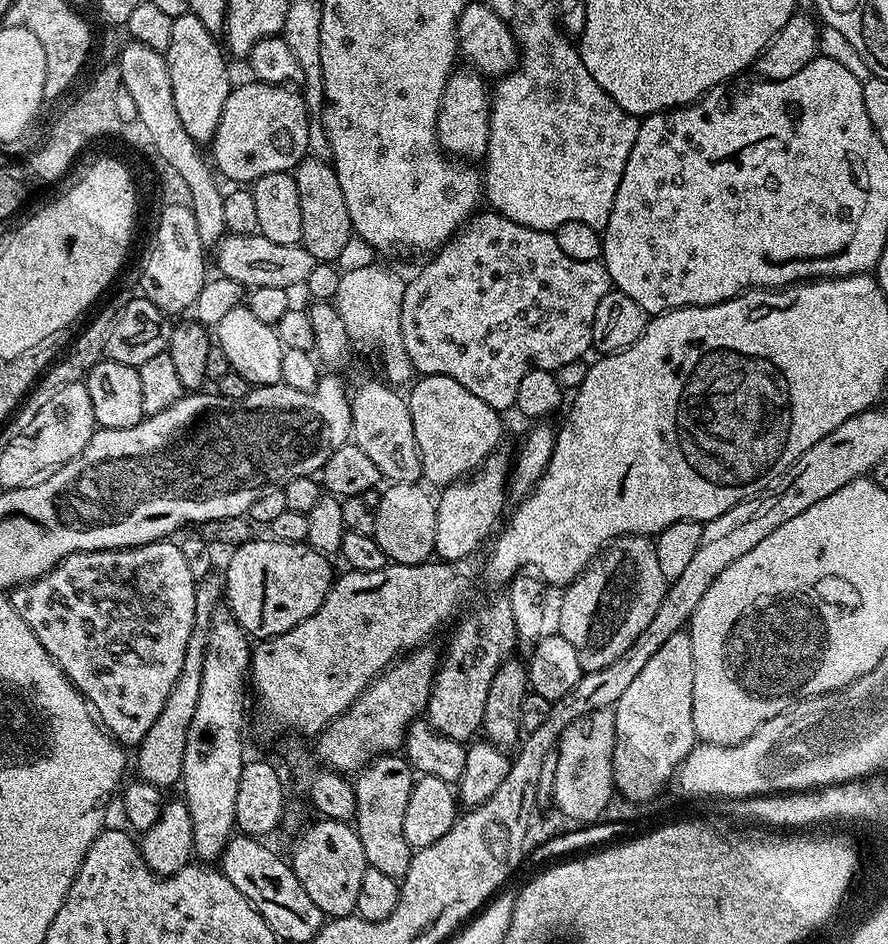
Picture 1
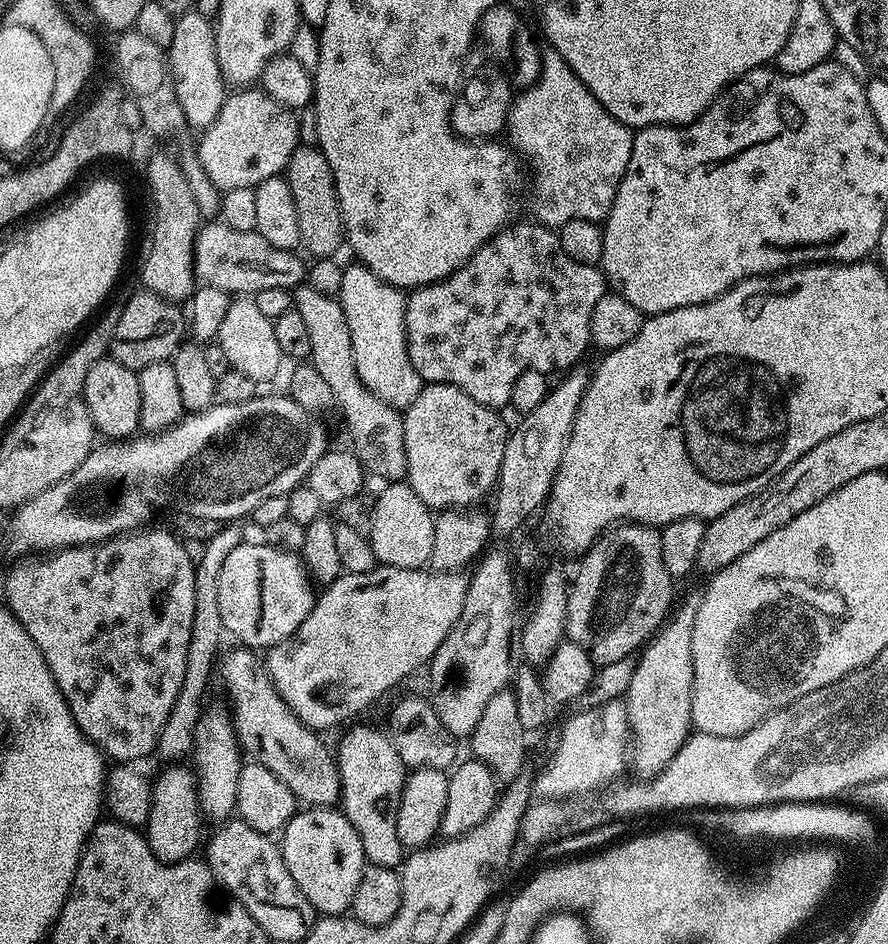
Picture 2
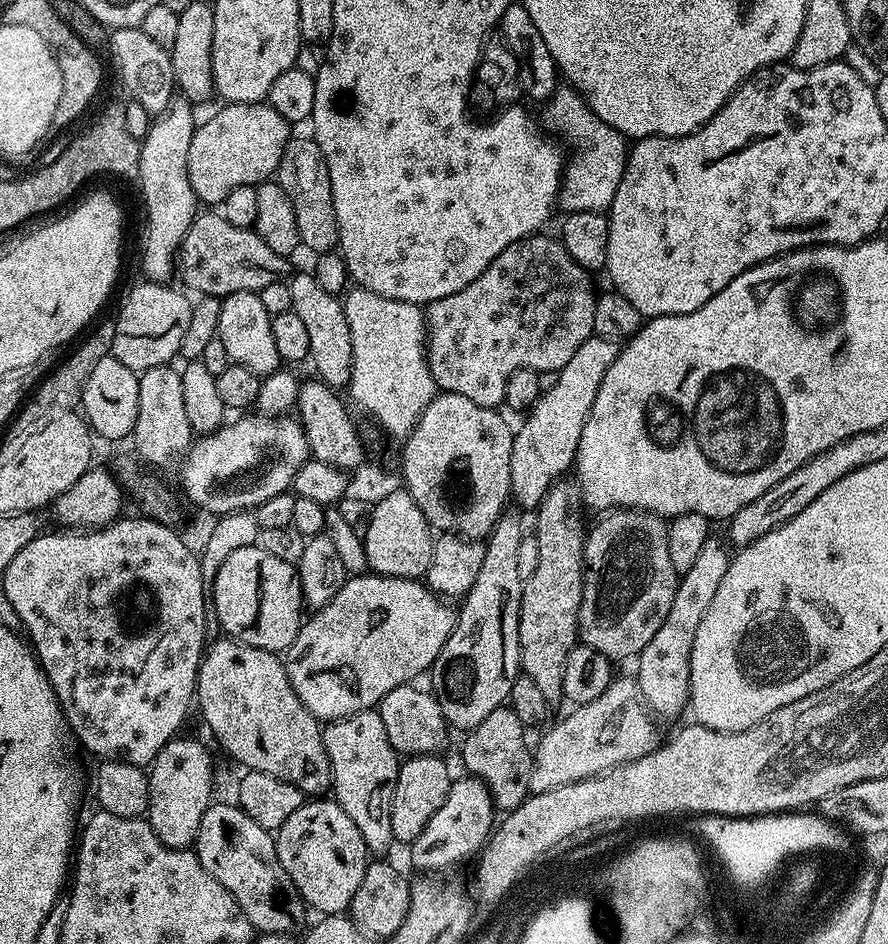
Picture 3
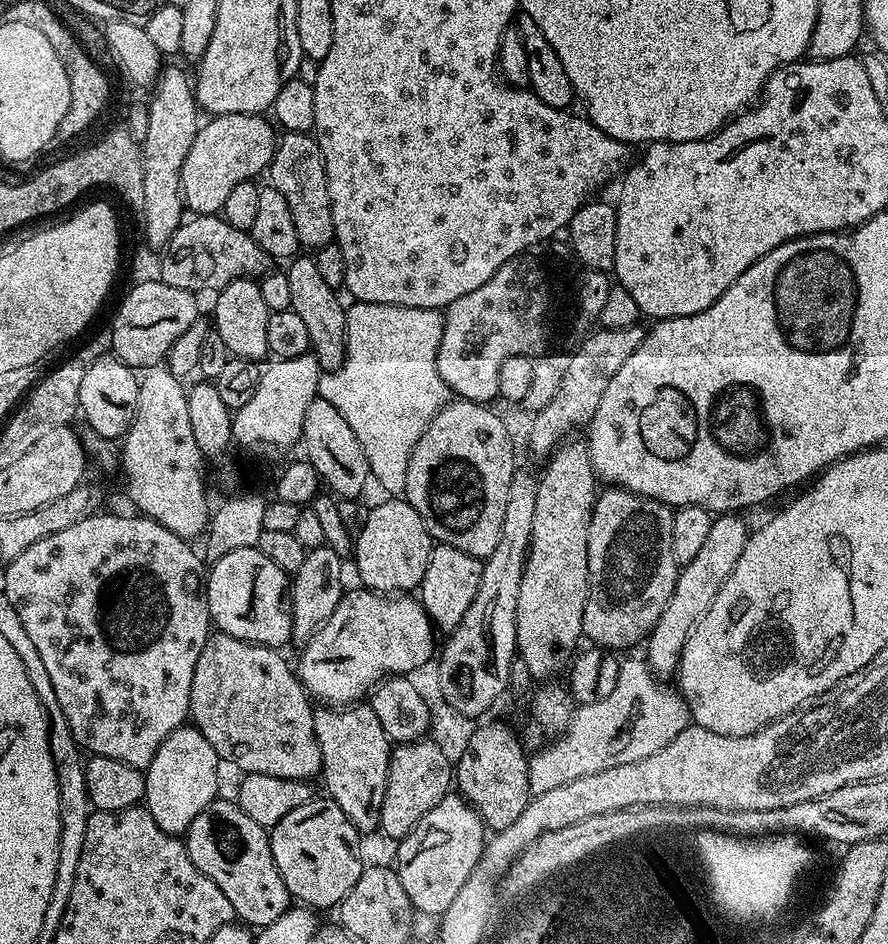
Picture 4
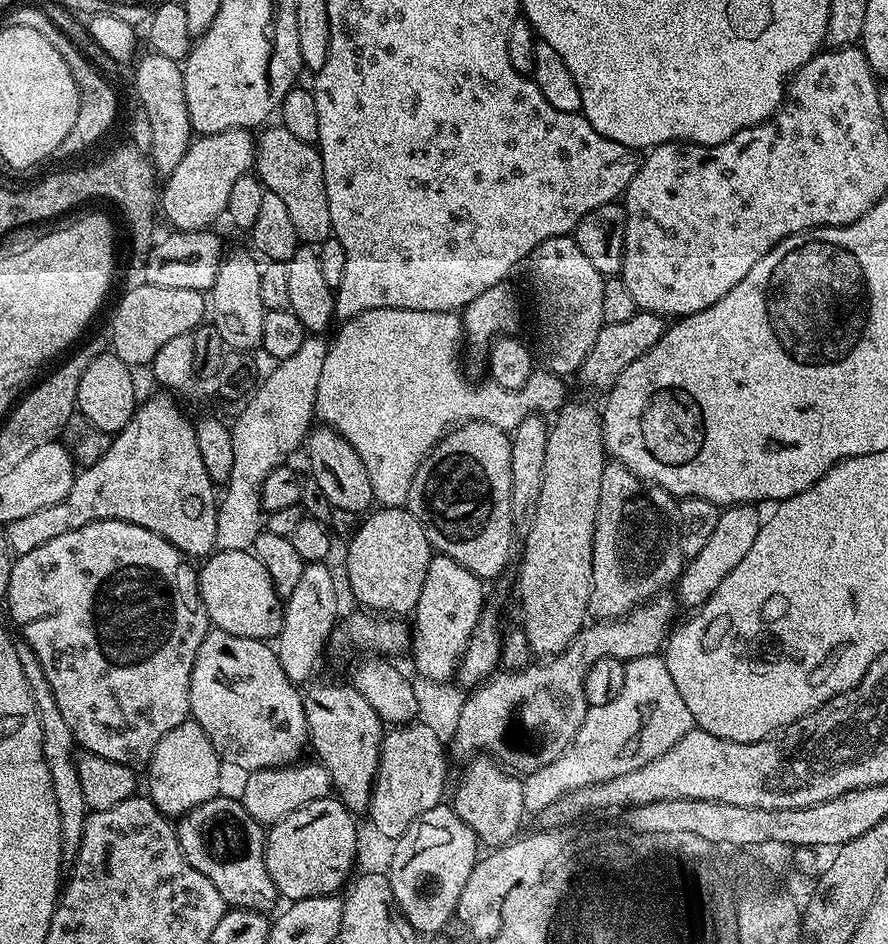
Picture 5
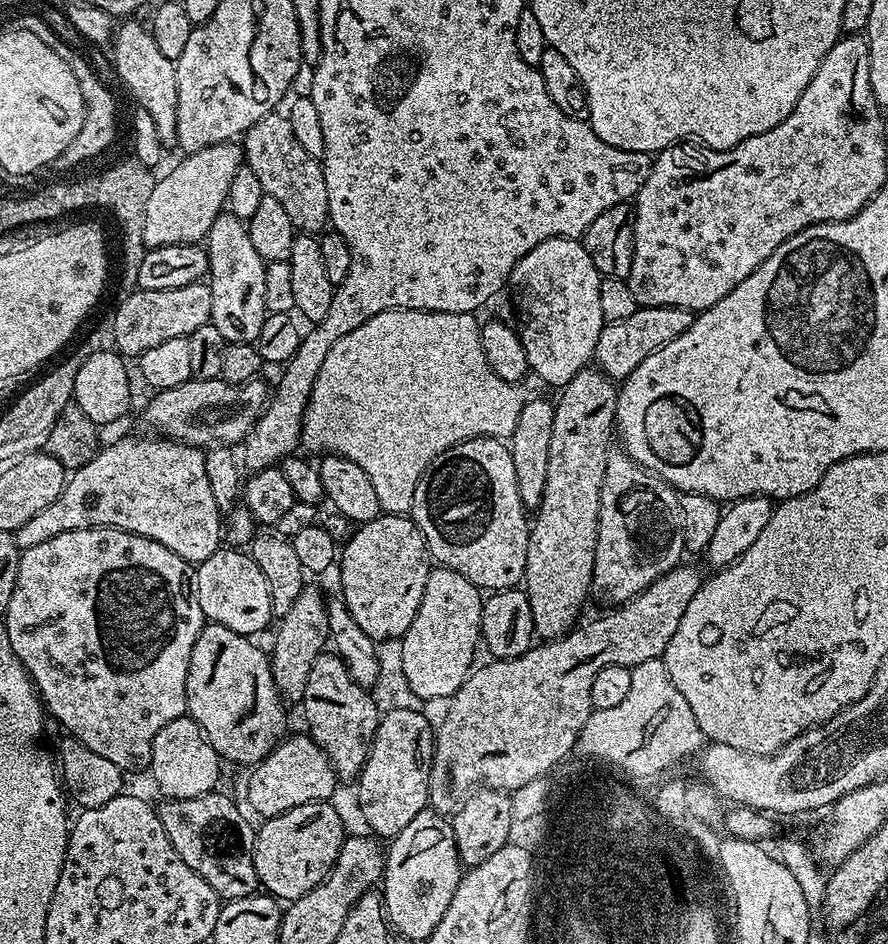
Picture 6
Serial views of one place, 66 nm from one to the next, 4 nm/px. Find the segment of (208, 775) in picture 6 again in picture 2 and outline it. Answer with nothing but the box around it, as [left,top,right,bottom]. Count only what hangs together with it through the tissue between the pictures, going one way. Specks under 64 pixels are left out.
[146,762,200,864]

